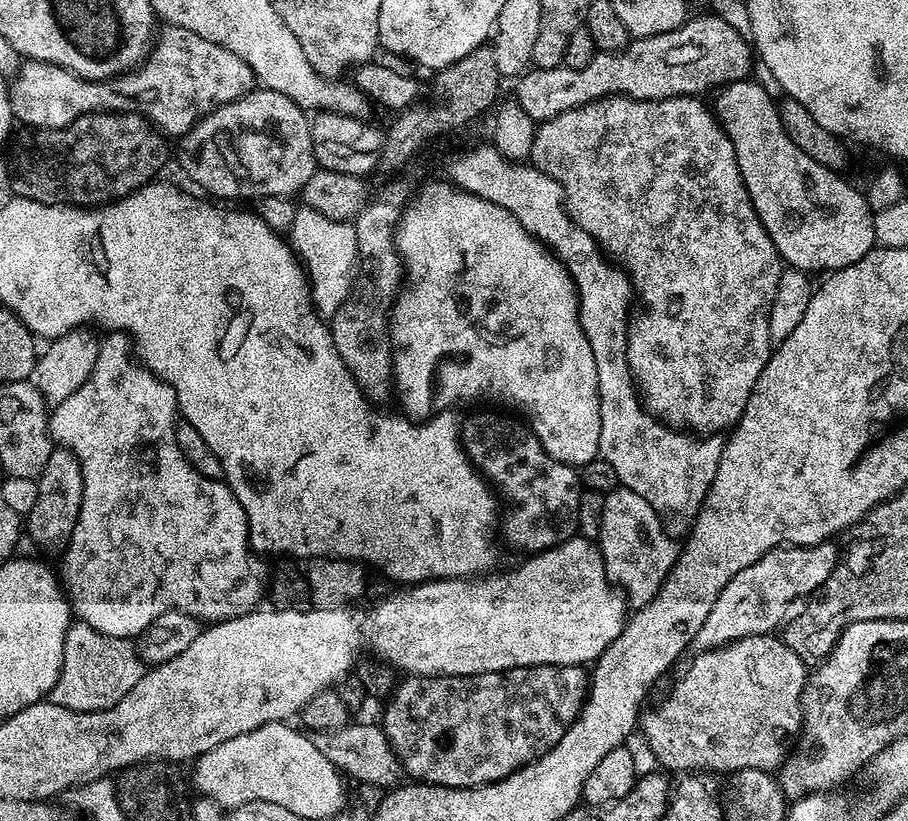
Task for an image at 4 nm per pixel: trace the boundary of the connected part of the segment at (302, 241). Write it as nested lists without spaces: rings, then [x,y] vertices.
[[[301,207],[295,213],[290,229],[290,243],[300,261],[304,271],[308,273],[308,286],[312,290],[312,302],[321,317],[335,317],[336,311],[353,295],[352,279],[356,276],[356,264],[358,265],[359,248],[356,245],[355,230],[353,225],[341,220],[332,220],[324,217],[312,208]]]

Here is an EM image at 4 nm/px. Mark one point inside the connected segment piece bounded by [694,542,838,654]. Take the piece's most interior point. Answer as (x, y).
(789, 573)

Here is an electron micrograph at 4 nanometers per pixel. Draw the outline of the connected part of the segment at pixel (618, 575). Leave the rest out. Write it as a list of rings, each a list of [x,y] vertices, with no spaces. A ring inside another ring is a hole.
[[[621,486],[604,497],[598,541],[600,555],[604,558],[608,583],[619,589],[624,600],[636,610],[660,594],[664,579],[676,565],[678,544],[668,537],[660,520],[663,520],[661,513],[642,494],[634,494],[634,490]]]

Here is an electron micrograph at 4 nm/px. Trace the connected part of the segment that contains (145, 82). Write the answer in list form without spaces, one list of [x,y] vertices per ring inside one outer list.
[[[173,24],[161,27],[155,37],[148,59],[139,68],[112,80],[83,80],[57,64],[43,64],[40,60],[25,63],[10,84],[12,114],[21,124],[29,124],[32,130],[64,128],[73,124],[79,116],[89,116],[101,112],[133,112],[144,117],[153,129],[159,130],[165,137],[183,137],[203,116],[207,116],[221,104],[237,100],[247,92],[253,91],[254,77],[250,66],[230,50],[202,38],[185,28]]]

